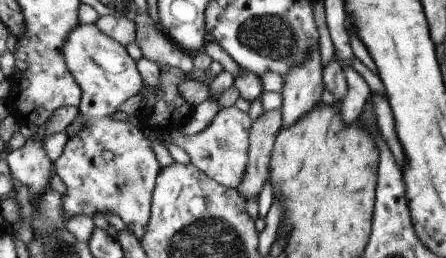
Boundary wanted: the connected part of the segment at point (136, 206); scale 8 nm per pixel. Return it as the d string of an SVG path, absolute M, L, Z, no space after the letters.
M97 22L77 25L63 48L69 70L81 87L79 108L87 120L86 127L68 140L63 154L54 163L54 172L68 186L63 195L66 215L68 219L76 214L94 218L98 212L113 212L141 240L150 224L156 182L162 167L151 138L143 136L140 127L113 118L127 98L142 92L144 82L138 63L128 48L105 34Z

